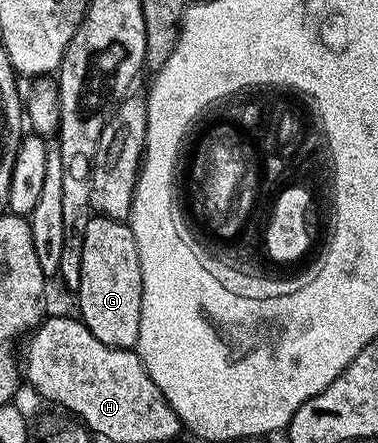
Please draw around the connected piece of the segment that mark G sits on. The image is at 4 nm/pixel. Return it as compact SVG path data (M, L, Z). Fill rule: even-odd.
M92 214L85 233L85 246L81 249L78 318L97 341L130 351L138 344L141 333L142 292L141 261L130 226L122 219Z

